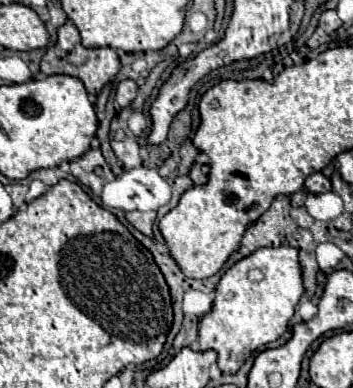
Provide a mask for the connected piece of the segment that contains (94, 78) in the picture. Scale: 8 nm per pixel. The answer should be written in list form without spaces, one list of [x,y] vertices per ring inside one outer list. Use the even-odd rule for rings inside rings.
[[[67,19],[65,25],[61,25],[57,29],[57,43],[51,49],[47,49],[47,53],[41,59],[41,71],[45,75],[63,73],[63,75],[77,77],[77,79],[81,79],[85,83],[85,89],[91,95],[97,95],[103,89],[103,85],[109,83],[117,75],[119,67],[121,67],[119,57],[117,57],[117,53],[111,47],[95,47],[95,49],[83,47],[79,31],[69,19]]]

